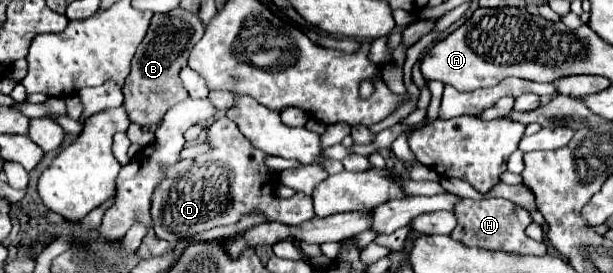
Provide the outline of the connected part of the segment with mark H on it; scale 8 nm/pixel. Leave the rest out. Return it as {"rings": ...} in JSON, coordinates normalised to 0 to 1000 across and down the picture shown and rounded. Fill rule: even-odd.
{"rings":[[[819,725],[754,733],[750,755],[744,755],[741,777],[747,791],[747,828],[734,864],[757,886],[760,901],[783,901],[783,908],[796,908],[796,916],[829,916],[829,923],[871,930],[871,938],[891,930],[891,894],[887,886],[865,879],[855,857],[855,842],[861,828],[861,806],[868,806],[865,777],[835,747],[832,733],[819,733]]]}

